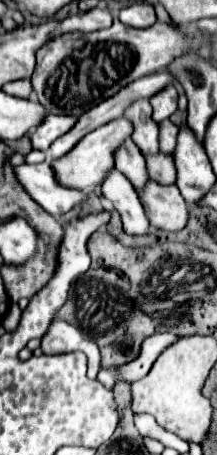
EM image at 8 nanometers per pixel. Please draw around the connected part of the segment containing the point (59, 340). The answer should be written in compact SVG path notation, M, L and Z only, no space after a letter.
M58 317L52 319L52 323L48 325L48 331L40 337L40 349L46 355L82 351L88 357L86 375L90 379L96 379L98 375L100 353L98 353L98 347L94 347L94 341L90 341L90 337L86 337L80 329L74 329L74 325L68 325Z

